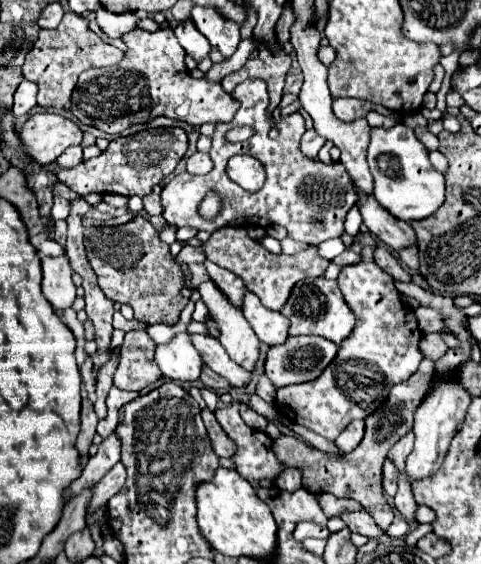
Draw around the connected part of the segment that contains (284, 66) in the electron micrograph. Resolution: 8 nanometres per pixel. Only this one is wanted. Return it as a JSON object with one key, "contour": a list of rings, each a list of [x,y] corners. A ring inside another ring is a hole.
{"contour":[[[256,40],[256,50],[250,54],[246,64],[238,70],[228,74],[222,80],[222,88],[232,94],[234,86],[242,84],[246,78],[262,78],[268,84],[268,96],[270,96],[270,106],[268,112],[272,112],[282,98],[282,88],[284,88],[284,78],[290,68],[290,56],[280,52],[270,52],[260,40]]]}

